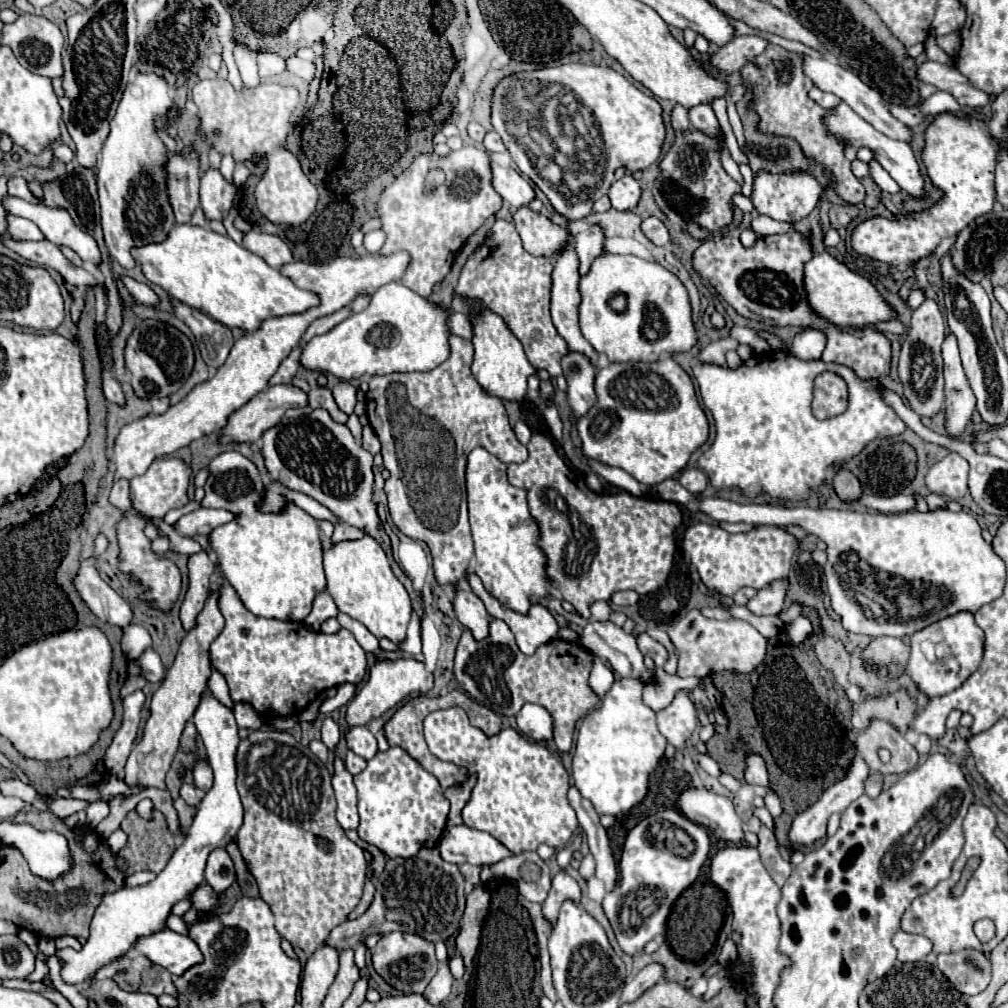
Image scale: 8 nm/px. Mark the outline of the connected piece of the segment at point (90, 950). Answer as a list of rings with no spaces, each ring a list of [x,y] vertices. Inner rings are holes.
[[[205,693],[201,697],[201,703],[193,715],[193,723],[203,737],[203,743],[207,747],[207,759],[215,773],[213,787],[205,793],[193,825],[185,831],[185,837],[179,845],[179,849],[169,859],[167,867],[155,877],[155,881],[147,885],[137,887],[123,887],[115,893],[109,893],[103,897],[101,905],[93,915],[91,921],[91,933],[87,937],[87,943],[75,951],[75,949],[57,949],[55,957],[63,963],[61,965],[61,979],[69,985],[81,985],[97,975],[99,969],[119,961],[133,945],[135,939],[159,933],[167,929],[167,917],[171,915],[171,909],[177,901],[189,899],[195,891],[195,887],[205,883],[205,865],[207,857],[215,849],[225,849],[235,837],[243,823],[243,805],[237,793],[237,767],[235,767],[235,751],[239,747],[239,727],[235,723],[233,713],[221,705],[211,693]]]

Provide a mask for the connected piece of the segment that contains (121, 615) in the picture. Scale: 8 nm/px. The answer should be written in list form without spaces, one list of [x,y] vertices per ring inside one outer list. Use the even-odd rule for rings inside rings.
[[[93,559],[81,561],[79,575],[75,577],[75,587],[87,607],[105,623],[127,627],[131,623],[131,609],[95,571]]]

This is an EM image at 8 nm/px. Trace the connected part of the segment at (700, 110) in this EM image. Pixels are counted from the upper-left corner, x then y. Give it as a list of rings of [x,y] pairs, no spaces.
[[[697,105],[693,109],[689,109],[689,119],[691,119],[691,125],[695,131],[701,131],[703,135],[711,137],[711,139],[717,139],[717,143],[721,145],[723,141],[723,135],[721,135],[721,127],[717,123],[717,117],[713,113],[713,109],[709,105]]]

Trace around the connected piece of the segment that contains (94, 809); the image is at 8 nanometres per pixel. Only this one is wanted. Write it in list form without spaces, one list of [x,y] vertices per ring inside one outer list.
[[[105,801],[101,803],[91,803],[87,809],[87,825],[89,827],[97,827],[97,823],[101,819],[105,819],[109,815],[109,805]]]

